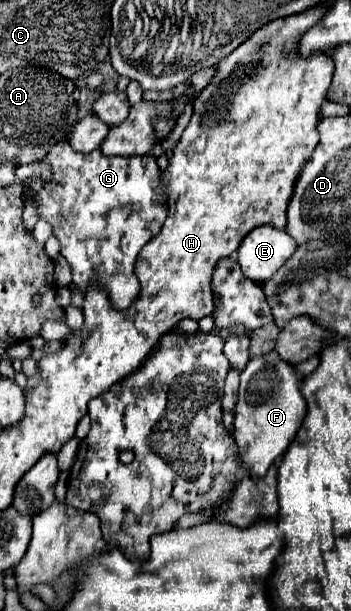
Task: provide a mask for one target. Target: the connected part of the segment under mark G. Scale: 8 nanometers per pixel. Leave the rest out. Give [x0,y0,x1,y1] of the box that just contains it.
[31,142,167,310]

